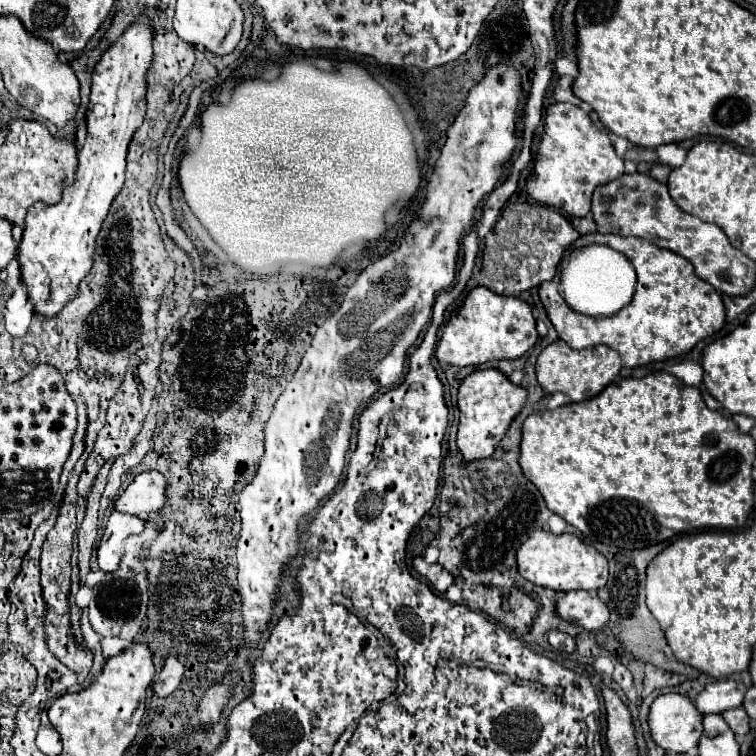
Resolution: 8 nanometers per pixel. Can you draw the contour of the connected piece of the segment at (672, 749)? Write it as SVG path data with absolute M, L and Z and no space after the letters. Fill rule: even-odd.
M666 693L654 699L648 717L652 739L666 749L666 753L696 753L698 751L698 735L702 735L702 713L696 711L694 701L686 695Z

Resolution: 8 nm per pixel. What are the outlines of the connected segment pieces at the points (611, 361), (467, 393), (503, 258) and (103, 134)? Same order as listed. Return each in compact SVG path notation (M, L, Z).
M560 339L550 343L536 361L536 377L538 377L538 383L544 387L544 391L546 393L562 391L572 401L592 399L614 381L620 369L622 369L622 359L618 351L608 349L606 345L596 345L596 347L586 347L586 349L576 351Z
M484 369L468 375L458 389L458 449L466 461L484 459L494 453L498 443L504 439L514 415L524 407L528 391L520 385L514 385L500 369Z
M512 203L502 211L494 231L486 237L480 285L486 285L500 295L520 295L522 291L528 291L532 287L540 287L544 281L554 279L558 263L562 261L566 249L570 249L570 245L576 239L578 239L578 231L572 227L572 223L558 209L546 207L540 203Z
M142 15L138 23L134 23L126 33L102 55L100 63L94 69L92 75L92 93L88 103L88 135L86 143L78 155L78 169L76 169L76 181L68 187L64 187L62 201L56 205L44 205L34 203L28 209L26 215L26 227L22 241L18 245L18 263L20 263L20 279L24 281L28 289L28 301L32 303L34 311L42 317L56 317L74 295L78 295L80 281L90 273L96 257L96 237L100 233L100 227L108 215L110 203L120 193L124 185L124 167L126 167L126 149L132 139L132 133L140 127L146 103L146 71L152 61L152 29L148 19Z

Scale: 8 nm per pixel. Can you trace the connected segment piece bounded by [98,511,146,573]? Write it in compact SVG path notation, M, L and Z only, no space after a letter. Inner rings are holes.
M112 511L98 547L98 565L102 571L116 571L124 557L124 539L132 533L142 533L146 521L136 515Z

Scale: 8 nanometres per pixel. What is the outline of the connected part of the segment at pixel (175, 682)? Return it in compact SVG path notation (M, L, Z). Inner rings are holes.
M168 657L160 675L156 677L156 683L154 683L154 691L158 697L166 697L170 695L172 691L176 691L176 687L180 685L182 681L182 675L184 675L186 667L176 659L176 657Z

